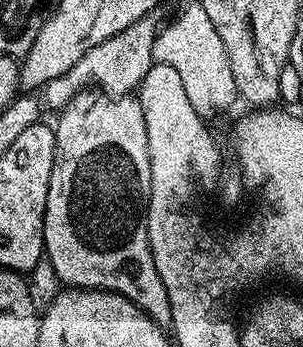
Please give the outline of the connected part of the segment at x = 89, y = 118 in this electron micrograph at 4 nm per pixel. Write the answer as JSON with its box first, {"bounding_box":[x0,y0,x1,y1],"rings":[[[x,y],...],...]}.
{"bounding_box":[44,91,172,327],"rings":[[[81,91],[75,93],[72,100],[59,110],[57,121],[54,121],[56,131],[56,146],[54,147],[54,167],[50,171],[50,187],[46,195],[46,211],[44,212],[44,251],[46,260],[52,264],[58,275],[61,286],[77,289],[99,289],[117,293],[130,299],[157,325],[164,327],[172,320],[170,315],[170,299],[166,295],[166,287],[162,283],[162,275],[158,275],[158,267],[154,267],[154,255],[148,242],[148,200],[152,194],[152,176],[150,175],[150,155],[146,139],[146,119],[142,115],[140,98],[136,95],[113,97],[103,91]]]}

